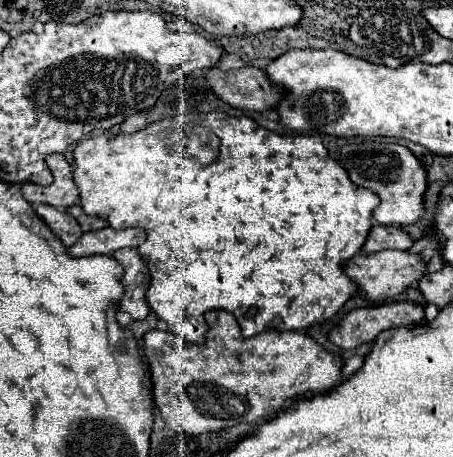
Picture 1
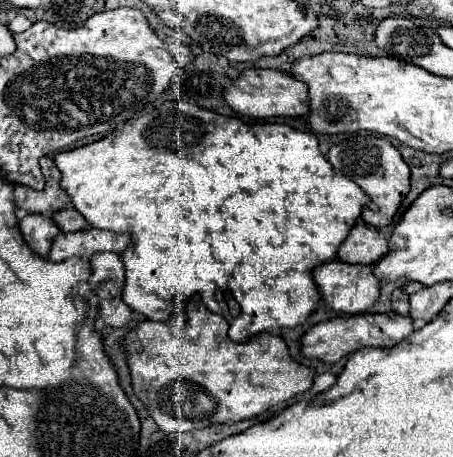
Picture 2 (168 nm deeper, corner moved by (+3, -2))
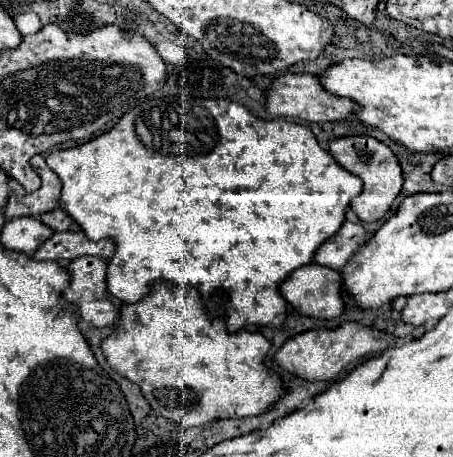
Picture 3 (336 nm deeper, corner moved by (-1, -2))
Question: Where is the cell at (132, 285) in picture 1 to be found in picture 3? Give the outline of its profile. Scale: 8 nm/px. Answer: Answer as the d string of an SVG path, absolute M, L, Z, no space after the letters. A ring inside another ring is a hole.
M82 256L66 268L70 272L70 286L62 292L64 302L76 306L84 322L92 326L112 326L118 320L118 306L106 296L106 262Z

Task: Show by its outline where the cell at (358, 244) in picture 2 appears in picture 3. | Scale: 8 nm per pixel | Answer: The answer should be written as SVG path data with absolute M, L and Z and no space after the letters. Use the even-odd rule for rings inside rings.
M344 222L340 232L334 234L328 244L322 244L318 252L314 254L314 264L322 264L334 270L342 270L348 258L370 238L370 232L366 232L360 224Z

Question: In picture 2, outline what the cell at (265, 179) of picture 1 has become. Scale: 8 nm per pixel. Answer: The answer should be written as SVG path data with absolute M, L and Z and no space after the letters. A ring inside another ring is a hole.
M166 102L154 112L134 116L122 128L116 128L114 132L110 132L98 142L56 154L54 164L62 172L60 184L70 194L74 208L94 228L126 232L132 236L132 246L122 252L122 260L126 266L126 286L122 298L132 310L142 312L148 320L170 322L176 316L184 316L184 310L176 310L176 306L172 306L174 302L180 304L192 298L194 294L200 294L202 300L206 302L210 298L216 298L218 294L230 292L232 298L242 308L242 314L230 320L230 338L234 342L250 340L250 336L256 336L258 332L276 330L276 328L296 328L302 322L306 322L306 318L320 304L320 290L312 276L314 268L336 258L340 244L346 240L346 236L358 222L362 208L370 204L370 198L366 196L366 192L362 192L362 188L358 188L358 184L354 184L352 180L342 176L342 172L332 168L332 164L320 152L318 140L312 132L300 132L286 124L246 124L236 116L220 116L216 112L210 112L190 102Z

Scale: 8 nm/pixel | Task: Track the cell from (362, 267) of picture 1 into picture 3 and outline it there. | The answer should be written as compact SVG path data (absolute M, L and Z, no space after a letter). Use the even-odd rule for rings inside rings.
M306 264L300 266L298 270L294 270L284 282L282 282L282 298L292 306L292 310L296 310L298 314L310 316L310 318L336 318L340 316L340 312L346 308L344 298L342 298L342 290L340 290L340 274L332 268L320 266L320 264Z

